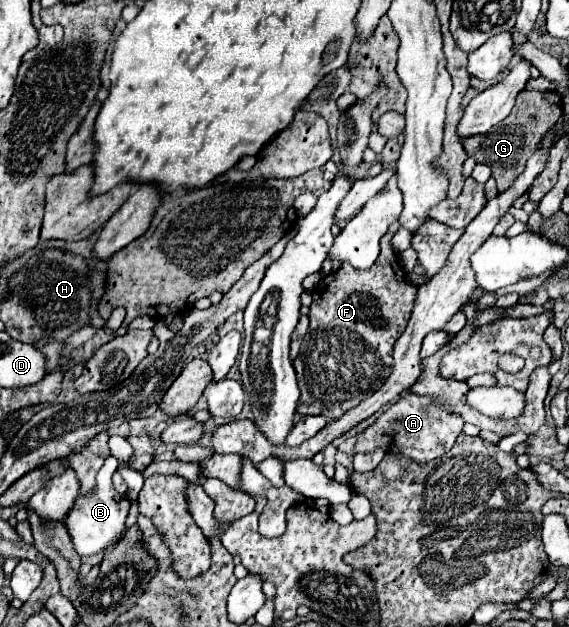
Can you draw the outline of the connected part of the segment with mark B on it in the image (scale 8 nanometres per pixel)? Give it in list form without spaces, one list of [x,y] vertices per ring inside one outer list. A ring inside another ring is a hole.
[[[106,456],[98,476],[96,476],[96,486],[92,492],[86,492],[84,496],[76,496],[72,508],[68,510],[66,514],[66,520],[64,520],[64,526],[72,538],[72,544],[76,548],[76,552],[80,556],[90,556],[90,554],[96,554],[100,550],[104,550],[112,540],[116,540],[122,530],[124,530],[124,522],[126,522],[126,516],[128,516],[128,508],[130,508],[130,502],[122,496],[116,494],[116,490],[112,488],[112,474],[116,472],[116,466],[118,466],[118,460],[114,456]]]

